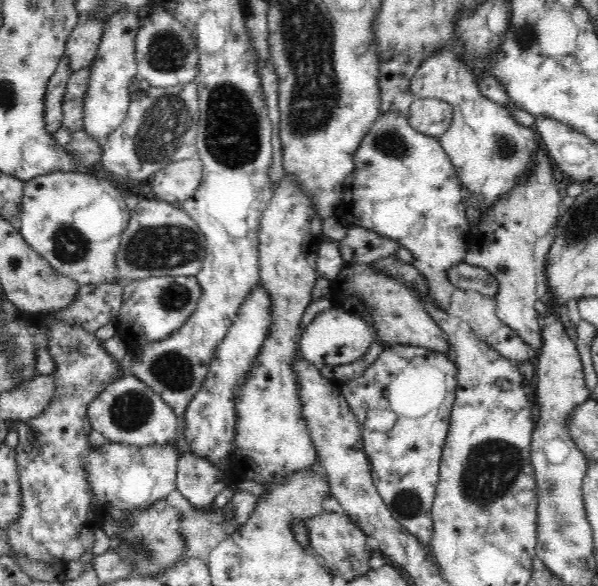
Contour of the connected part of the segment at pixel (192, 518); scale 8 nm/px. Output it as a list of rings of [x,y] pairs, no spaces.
[[[175,489],[166,497],[170,505],[176,507],[182,515],[180,528],[186,540],[186,554],[190,557],[196,557],[209,565],[209,553],[221,541],[228,537],[235,536],[239,526],[244,524],[254,511],[257,503],[257,497],[245,491],[232,492],[232,497],[224,507],[216,509],[198,509],[186,499],[178,489]]]

